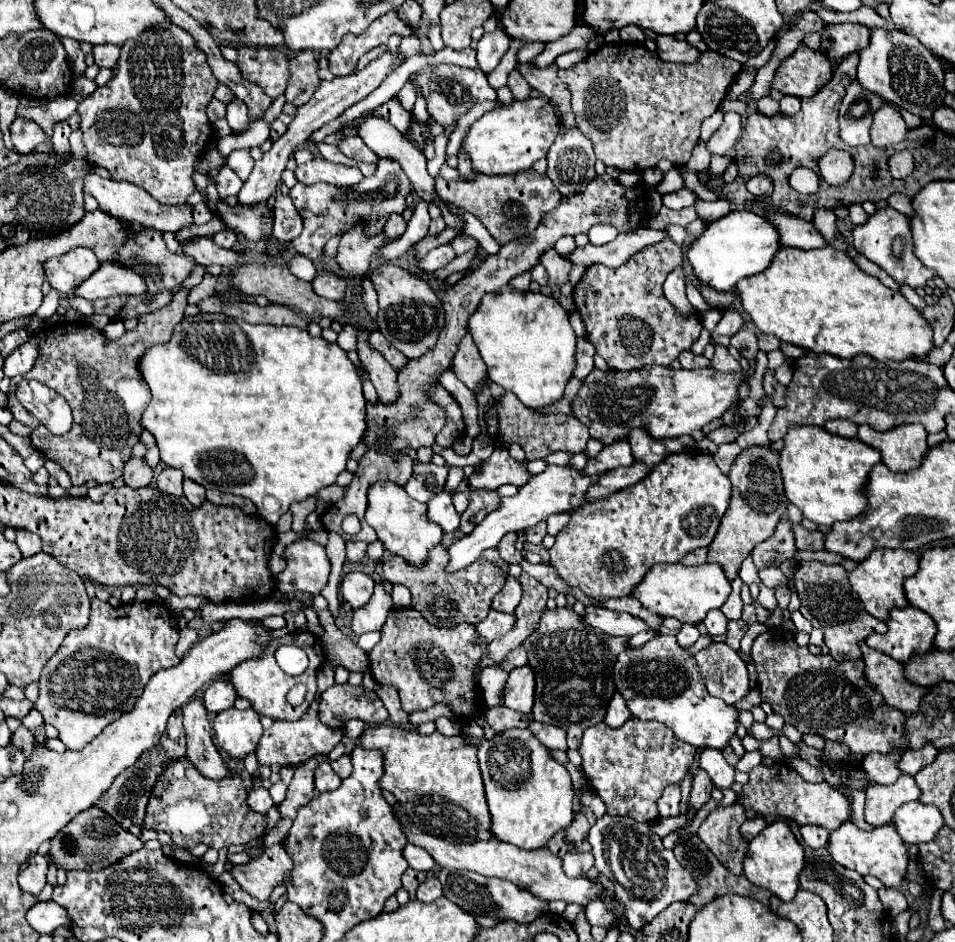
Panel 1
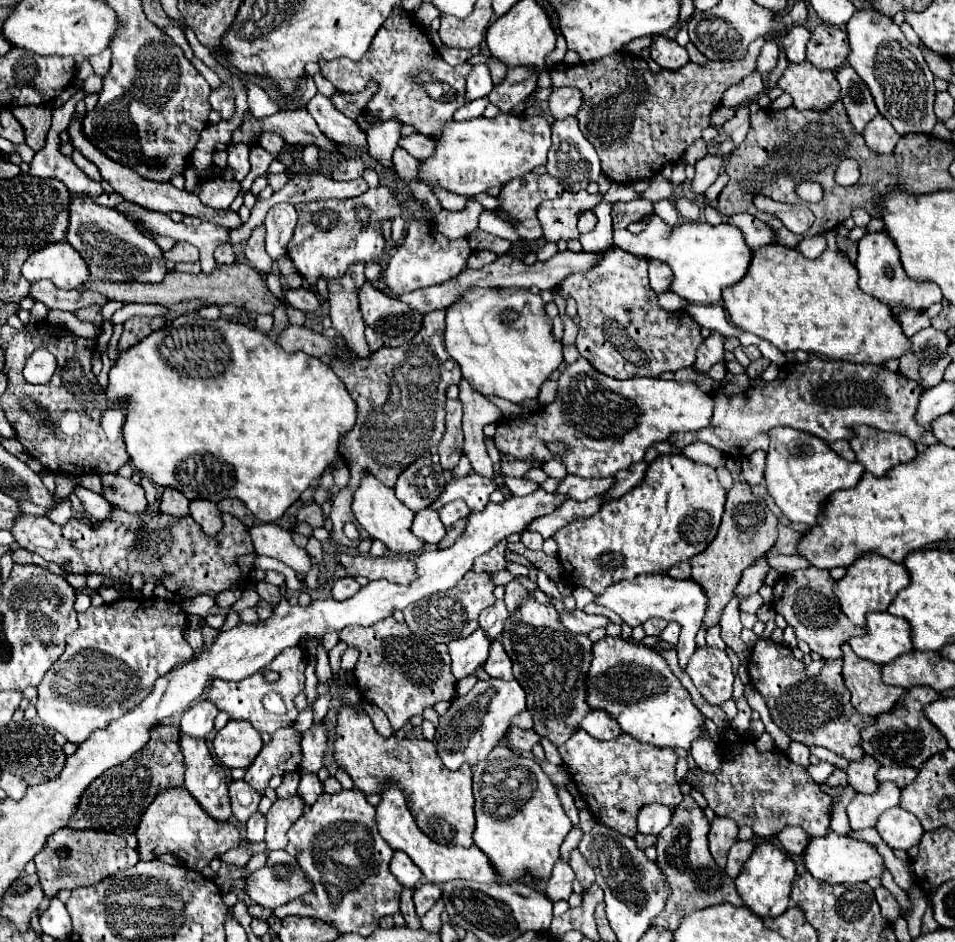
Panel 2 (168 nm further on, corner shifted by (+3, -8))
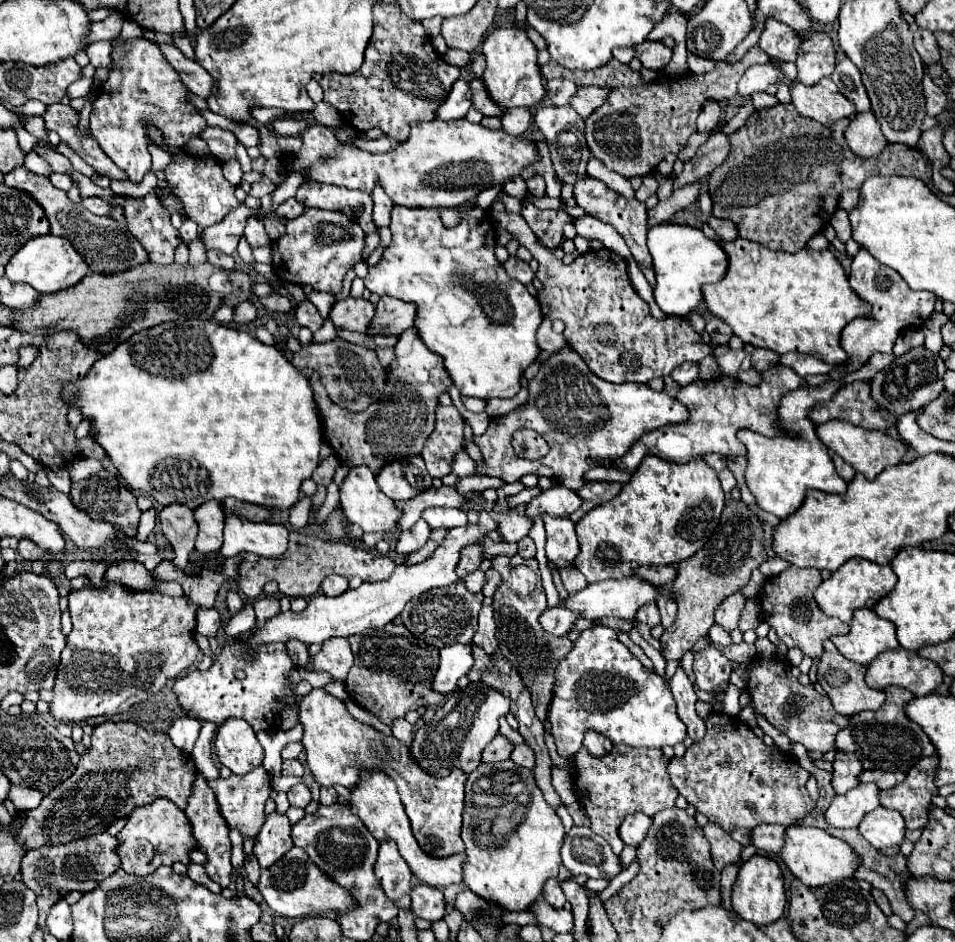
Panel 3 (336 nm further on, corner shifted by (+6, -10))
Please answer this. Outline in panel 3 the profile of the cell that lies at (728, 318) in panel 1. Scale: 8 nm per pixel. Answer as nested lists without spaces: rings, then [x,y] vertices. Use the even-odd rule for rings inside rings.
[[[685,362],[681,366],[677,366],[677,370],[671,372],[673,380],[677,380],[681,386],[687,386],[689,382],[699,378],[699,362]]]

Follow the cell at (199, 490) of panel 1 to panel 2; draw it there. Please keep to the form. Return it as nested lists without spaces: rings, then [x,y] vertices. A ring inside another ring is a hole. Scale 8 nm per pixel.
[[[192,500],[190,502],[190,516],[200,524],[206,536],[214,538],[222,528],[222,514],[218,506],[210,500]]]

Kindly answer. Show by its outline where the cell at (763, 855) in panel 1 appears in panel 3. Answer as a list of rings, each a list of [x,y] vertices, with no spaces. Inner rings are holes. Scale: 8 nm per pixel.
[[[755,854],[747,862],[741,864],[741,870],[737,874],[737,882],[733,884],[733,910],[743,918],[757,926],[767,926],[775,920],[779,920],[785,912],[787,896],[785,896],[785,884],[783,884],[783,870],[781,866],[761,854]]]

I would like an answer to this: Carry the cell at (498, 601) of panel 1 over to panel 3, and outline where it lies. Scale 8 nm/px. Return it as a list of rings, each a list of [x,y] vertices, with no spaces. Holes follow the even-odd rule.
[[[483,606],[479,612],[479,630],[473,636],[473,644],[483,648],[487,654],[493,654],[497,650],[495,620],[493,620],[493,608],[491,606]]]

